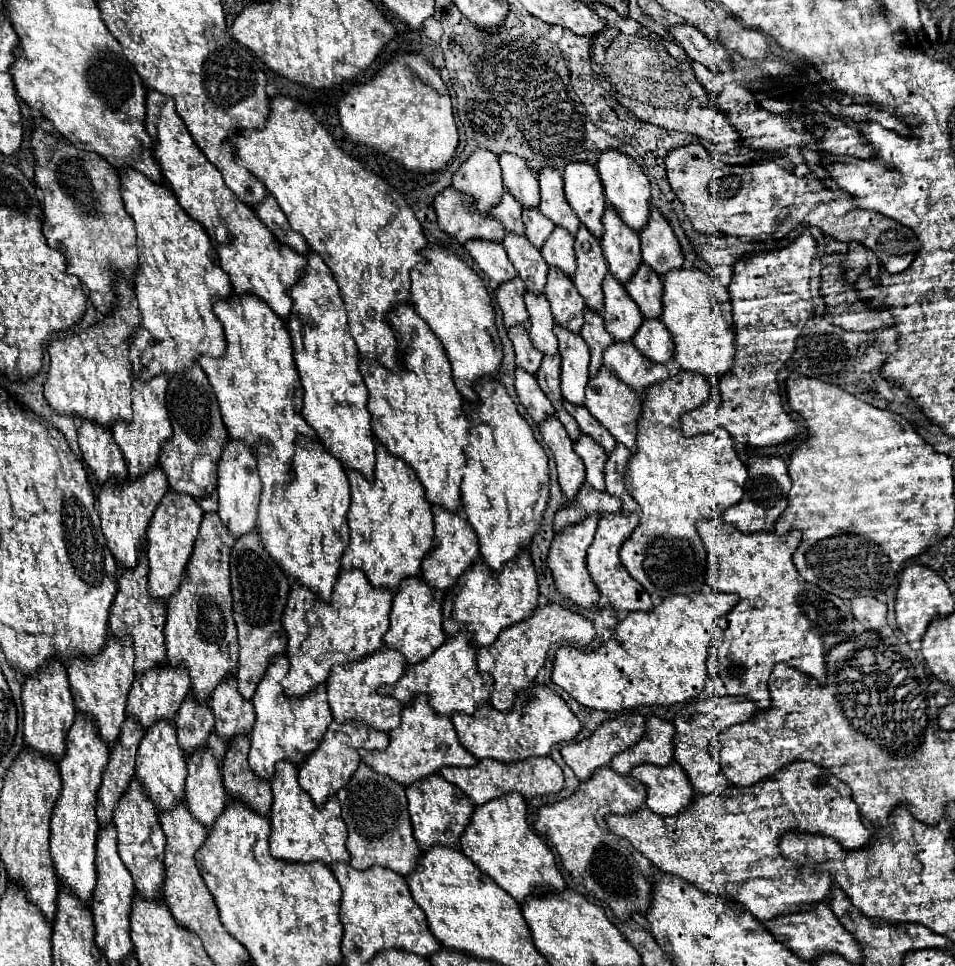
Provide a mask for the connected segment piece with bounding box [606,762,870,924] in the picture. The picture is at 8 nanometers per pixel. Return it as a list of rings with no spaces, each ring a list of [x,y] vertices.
[[[808,762],[790,764],[750,788],[728,788],[726,794],[718,796],[696,796],[692,806],[688,806],[686,812],[676,816],[658,816],[650,810],[638,810],[630,816],[612,814],[606,818],[606,822],[612,834],[630,840],[630,844],[664,874],[684,878],[702,892],[740,902],[752,912],[752,916],[760,924],[768,924],[770,920],[784,914],[806,912],[812,906],[826,902],[826,898],[830,896],[832,878],[828,874],[814,874],[784,860],[784,856],[780,854],[780,838],[786,832],[794,830],[806,834],[820,834],[824,838],[836,840],[838,844],[842,844],[844,850],[862,850],[866,848],[866,844],[870,844],[870,828],[866,828],[860,820],[858,808],[850,796],[850,788],[834,774],[822,770],[822,766]]]

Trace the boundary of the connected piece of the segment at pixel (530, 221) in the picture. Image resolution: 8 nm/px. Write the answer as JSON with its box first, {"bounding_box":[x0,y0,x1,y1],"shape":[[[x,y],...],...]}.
{"bounding_box":[522,210,554,250],"shape":[[[522,210],[522,220],[526,226],[526,238],[540,250],[544,246],[544,242],[548,240],[548,236],[554,230],[554,224],[544,218],[538,210]]]}

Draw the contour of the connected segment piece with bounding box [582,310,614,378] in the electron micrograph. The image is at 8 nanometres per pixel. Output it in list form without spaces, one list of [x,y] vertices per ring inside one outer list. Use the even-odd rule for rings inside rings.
[[[586,310],[584,314],[584,328],[582,338],[590,348],[590,378],[594,378],[602,366],[602,354],[604,350],[614,342],[610,334],[604,328],[604,320],[600,314],[594,314],[592,310]]]

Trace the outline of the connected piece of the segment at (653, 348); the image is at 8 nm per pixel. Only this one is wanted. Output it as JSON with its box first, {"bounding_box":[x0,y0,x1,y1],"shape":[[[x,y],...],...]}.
{"bounding_box":[632,320,674,364],"shape":[[[644,320],[632,344],[642,352],[644,358],[656,364],[666,364],[674,354],[670,332],[666,330],[666,326],[662,326],[662,320]]]}

